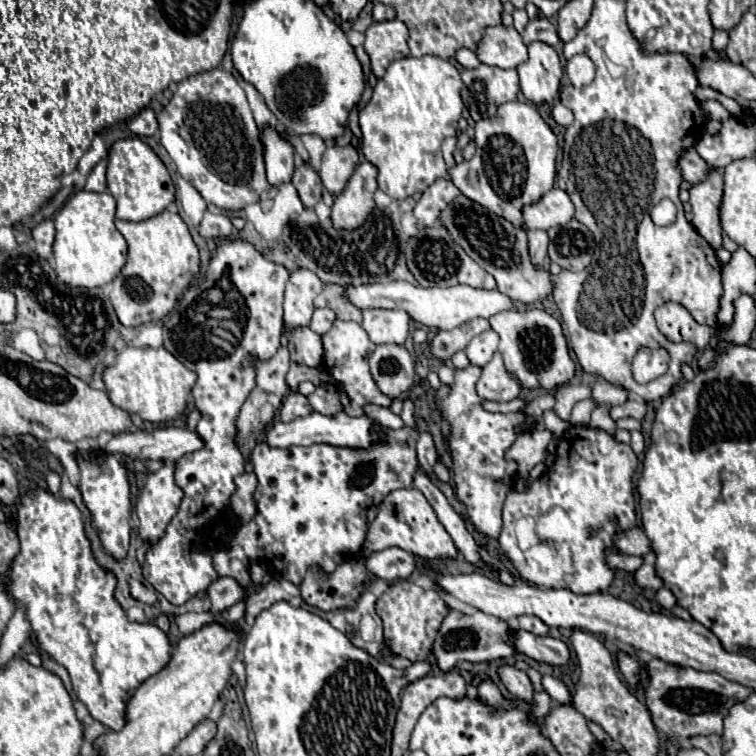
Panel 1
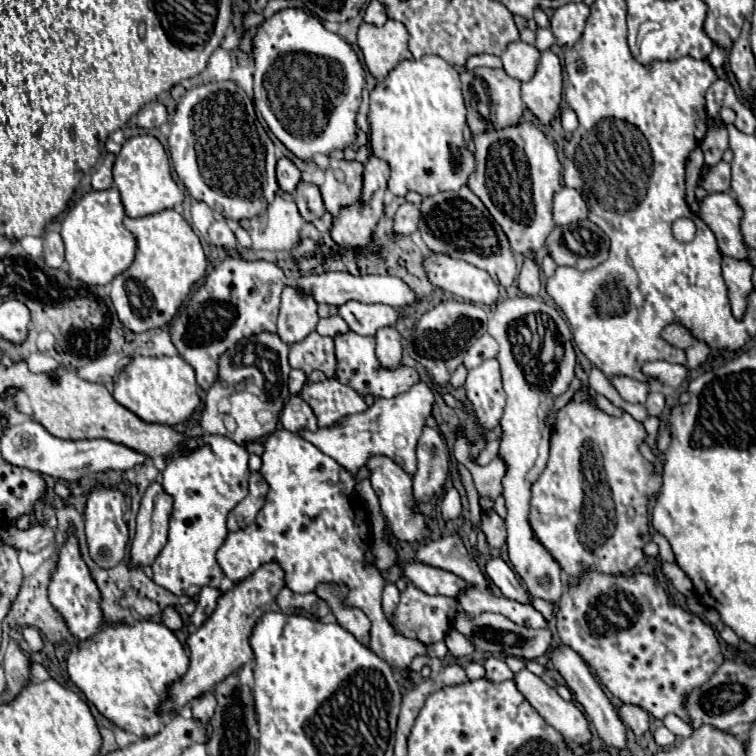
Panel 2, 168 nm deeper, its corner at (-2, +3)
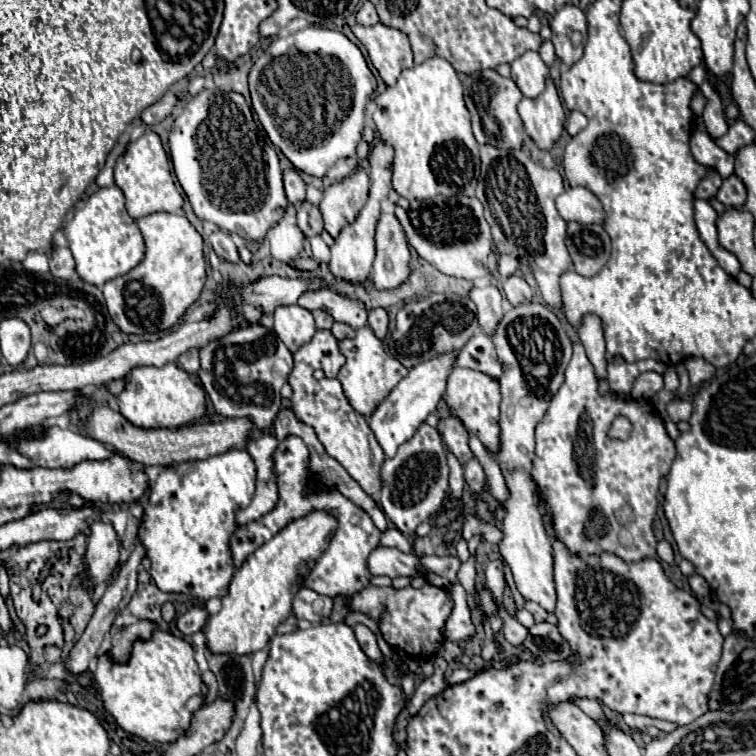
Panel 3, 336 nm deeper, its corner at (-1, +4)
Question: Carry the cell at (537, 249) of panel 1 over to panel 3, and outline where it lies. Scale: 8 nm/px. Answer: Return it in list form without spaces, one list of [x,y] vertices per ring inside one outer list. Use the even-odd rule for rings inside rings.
[[[513,274],[505,280],[503,284],[503,290],[505,290],[505,296],[507,300],[515,306],[515,304],[523,304],[523,302],[529,302],[533,298],[533,290],[531,286],[527,284],[527,280],[521,276],[521,274]]]

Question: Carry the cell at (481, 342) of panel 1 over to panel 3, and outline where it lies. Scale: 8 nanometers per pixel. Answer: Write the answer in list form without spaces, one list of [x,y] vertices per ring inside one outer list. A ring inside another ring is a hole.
[[[485,332],[473,336],[463,346],[463,350],[455,358],[455,366],[481,370],[481,372],[485,372],[485,374],[489,374],[493,378],[499,378],[501,376],[501,364],[497,360],[495,346],[491,342],[491,336],[487,336]]]

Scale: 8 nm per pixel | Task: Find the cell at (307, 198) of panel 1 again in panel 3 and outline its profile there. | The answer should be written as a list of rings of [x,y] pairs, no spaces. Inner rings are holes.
[[[303,200],[297,204],[297,226],[303,230],[305,236],[315,236],[323,232],[323,218],[319,206]]]

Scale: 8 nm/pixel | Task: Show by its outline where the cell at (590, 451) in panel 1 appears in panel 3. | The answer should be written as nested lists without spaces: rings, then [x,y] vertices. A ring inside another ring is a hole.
[[[575,344],[573,358],[565,370],[565,382],[551,398],[547,414],[535,430],[537,448],[531,474],[537,484],[537,492],[545,500],[545,510],[549,510],[555,538],[563,542],[571,554],[581,556],[611,552],[623,562],[655,558],[657,540],[653,534],[653,518],[659,504],[659,482],[661,476],[667,476],[667,470],[675,458],[675,444],[667,436],[659,412],[647,400],[621,402],[611,394],[599,396],[597,388],[599,380],[595,378],[593,366],[585,356],[583,346]],[[617,414],[629,418],[633,424],[631,436],[627,440],[609,438],[609,428]]]

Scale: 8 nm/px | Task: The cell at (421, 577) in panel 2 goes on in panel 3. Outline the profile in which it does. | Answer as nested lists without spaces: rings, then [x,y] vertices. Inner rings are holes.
[[[375,548],[367,560],[369,572],[373,576],[409,576],[409,578],[425,578],[429,572],[419,564],[419,556],[415,552],[401,552],[397,548]]]

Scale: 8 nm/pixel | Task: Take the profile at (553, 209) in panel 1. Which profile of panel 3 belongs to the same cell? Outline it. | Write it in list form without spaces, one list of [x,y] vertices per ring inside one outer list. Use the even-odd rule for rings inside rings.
[[[569,188],[557,196],[557,210],[565,222],[573,220],[579,224],[603,224],[601,202],[587,188]]]

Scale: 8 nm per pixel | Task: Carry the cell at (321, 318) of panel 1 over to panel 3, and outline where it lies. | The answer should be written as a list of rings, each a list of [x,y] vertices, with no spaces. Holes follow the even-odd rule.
[[[333,322],[333,326],[331,326],[331,334],[333,334],[337,340],[343,340],[343,338],[353,338],[353,336],[355,336],[355,330],[353,330],[349,324]]]

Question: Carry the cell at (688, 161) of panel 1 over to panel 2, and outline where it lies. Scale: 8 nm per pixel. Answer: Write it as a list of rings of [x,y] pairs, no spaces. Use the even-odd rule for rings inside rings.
[[[720,161],[712,169],[702,169],[702,187],[710,193],[730,193],[730,165]]]

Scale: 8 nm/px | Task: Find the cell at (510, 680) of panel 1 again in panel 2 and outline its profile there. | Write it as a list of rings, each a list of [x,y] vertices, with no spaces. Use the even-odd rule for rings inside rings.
[[[522,669],[514,677],[520,693],[530,701],[530,705],[542,715],[542,719],[552,725],[566,741],[576,745],[586,745],[590,741],[590,727],[586,715],[572,703],[564,701],[556,689],[546,685],[538,675]]]

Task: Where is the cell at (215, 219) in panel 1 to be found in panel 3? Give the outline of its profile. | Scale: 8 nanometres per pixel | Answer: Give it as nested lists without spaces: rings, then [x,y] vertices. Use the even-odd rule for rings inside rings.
[[[217,230],[217,232],[213,232],[213,234],[209,236],[209,242],[211,242],[213,250],[215,250],[221,258],[225,258],[225,260],[229,260],[229,262],[237,262],[237,260],[239,260],[237,246],[233,244],[231,234],[229,234],[227,230]]]

